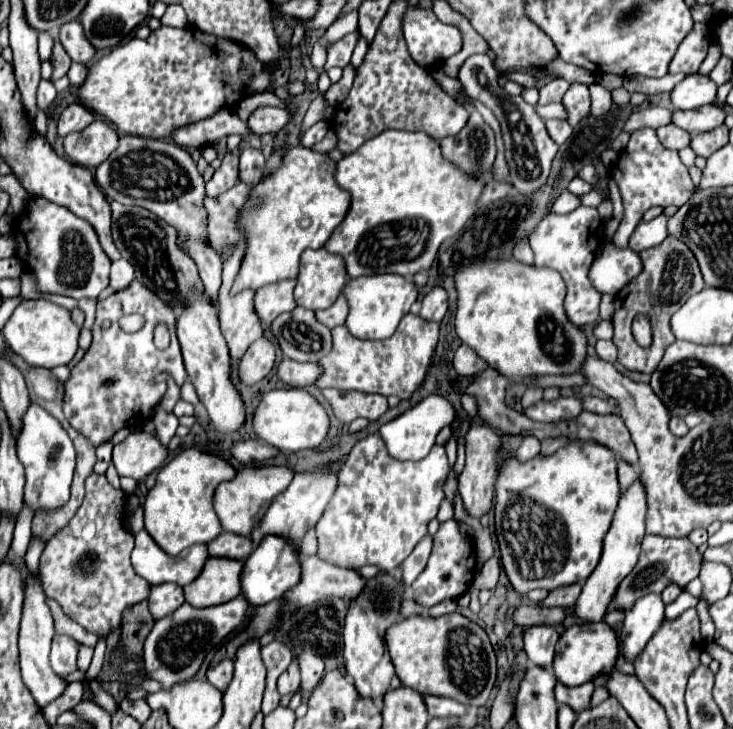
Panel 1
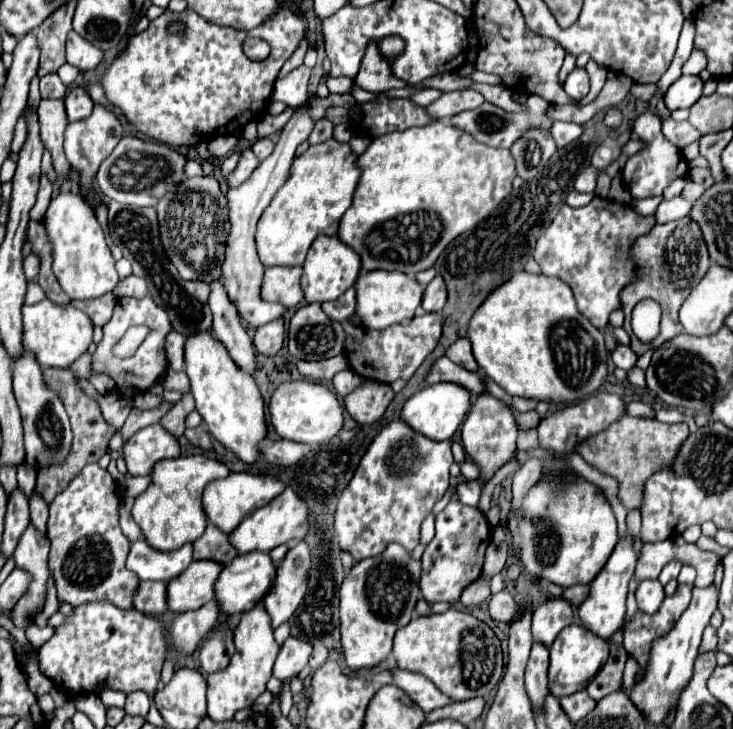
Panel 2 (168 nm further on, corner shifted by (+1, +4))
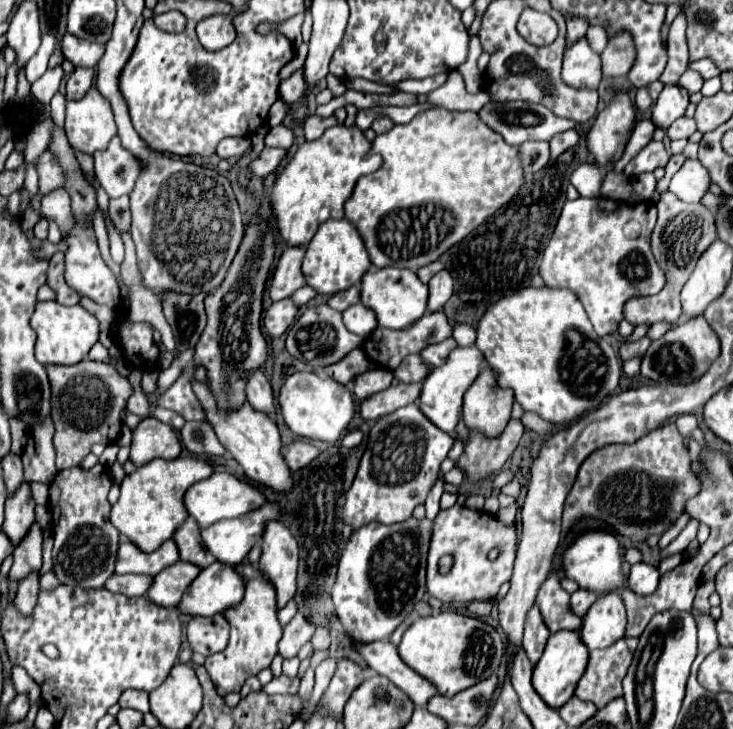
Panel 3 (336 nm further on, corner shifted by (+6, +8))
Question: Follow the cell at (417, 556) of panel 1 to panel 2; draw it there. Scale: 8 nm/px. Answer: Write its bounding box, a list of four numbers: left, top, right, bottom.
[420,513,434,543]

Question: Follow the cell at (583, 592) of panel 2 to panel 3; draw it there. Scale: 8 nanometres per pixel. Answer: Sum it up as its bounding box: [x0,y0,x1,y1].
[571,589,597,615]

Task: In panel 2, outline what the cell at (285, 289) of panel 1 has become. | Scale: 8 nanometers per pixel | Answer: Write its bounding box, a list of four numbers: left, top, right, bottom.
[262,267,304,307]

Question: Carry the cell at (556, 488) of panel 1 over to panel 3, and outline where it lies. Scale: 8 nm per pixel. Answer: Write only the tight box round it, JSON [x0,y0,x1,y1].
[561,529,623,593]

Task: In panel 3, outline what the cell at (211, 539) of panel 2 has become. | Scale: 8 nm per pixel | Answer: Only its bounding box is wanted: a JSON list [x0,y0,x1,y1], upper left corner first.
[173,517,217,569]

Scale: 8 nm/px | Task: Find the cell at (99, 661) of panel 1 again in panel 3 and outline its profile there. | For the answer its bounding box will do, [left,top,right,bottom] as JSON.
[9,523,41,581]

